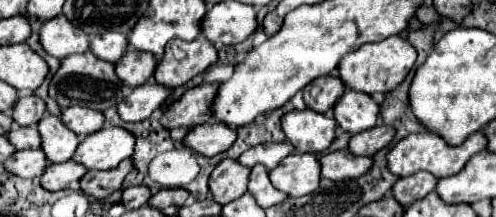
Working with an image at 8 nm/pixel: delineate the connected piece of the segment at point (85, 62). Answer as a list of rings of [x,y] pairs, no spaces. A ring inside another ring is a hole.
[[[87,51],[81,55],[71,55],[61,61],[59,71],[51,79],[49,95],[61,105],[61,109],[67,109],[71,105],[87,105],[91,109],[105,111],[121,99],[121,89],[123,83],[119,81],[119,77],[115,77],[115,63],[99,61],[91,51]]]

